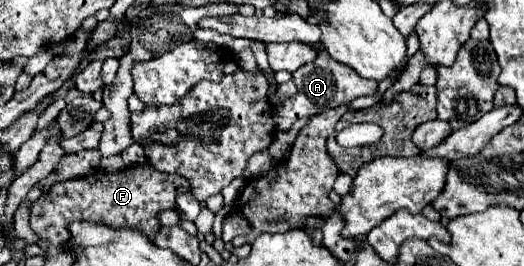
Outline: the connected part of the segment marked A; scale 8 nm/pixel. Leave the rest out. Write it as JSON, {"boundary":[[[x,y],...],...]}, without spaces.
{"boundary":[[[325,49],[317,51],[317,57],[315,61],[299,67],[295,73],[293,73],[293,83],[297,85],[297,95],[293,95],[291,99],[283,99],[277,107],[275,107],[275,113],[273,113],[273,121],[275,121],[275,127],[279,131],[287,131],[291,129],[291,125],[301,119],[301,117],[309,117],[309,115],[317,115],[321,111],[327,111],[327,109],[333,109],[337,105],[347,105],[351,103],[355,97],[361,97],[361,95],[373,95],[377,91],[377,83],[373,79],[361,79],[357,75],[357,71],[353,71],[351,67],[347,65],[341,65],[339,61],[335,61]]]}

